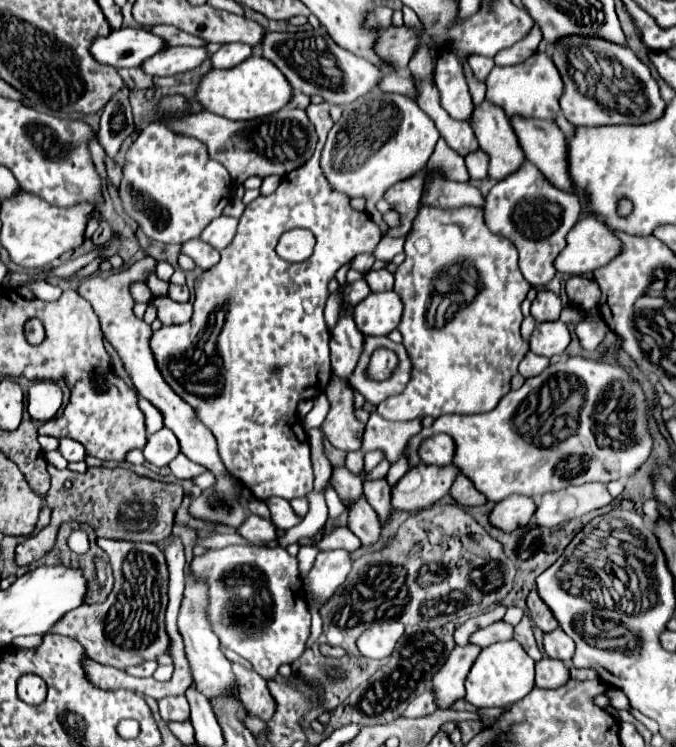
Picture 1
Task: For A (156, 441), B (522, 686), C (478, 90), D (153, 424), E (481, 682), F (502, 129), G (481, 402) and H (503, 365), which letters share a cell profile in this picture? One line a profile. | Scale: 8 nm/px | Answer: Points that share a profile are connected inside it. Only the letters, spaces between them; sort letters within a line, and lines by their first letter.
A
B E
C
D
F
G H

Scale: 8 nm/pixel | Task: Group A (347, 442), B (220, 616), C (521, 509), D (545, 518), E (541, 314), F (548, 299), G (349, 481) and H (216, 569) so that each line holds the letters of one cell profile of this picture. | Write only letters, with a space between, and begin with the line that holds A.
A
B H
C
D
E F
G

